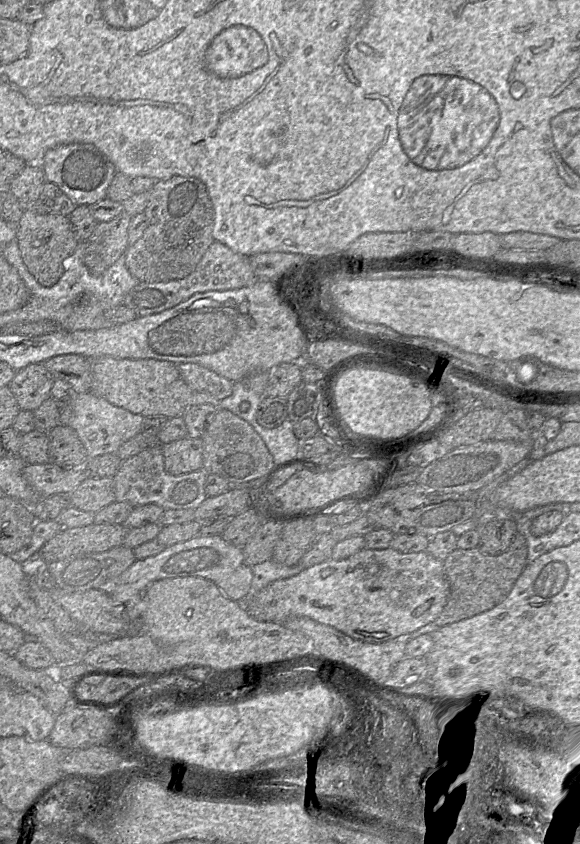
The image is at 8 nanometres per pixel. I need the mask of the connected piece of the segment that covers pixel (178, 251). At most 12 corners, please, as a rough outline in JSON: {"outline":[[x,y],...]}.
{"outline":[[195,177],[155,181],[125,264],[140,282],[190,275],[214,242]]}

